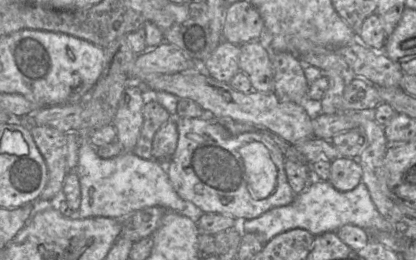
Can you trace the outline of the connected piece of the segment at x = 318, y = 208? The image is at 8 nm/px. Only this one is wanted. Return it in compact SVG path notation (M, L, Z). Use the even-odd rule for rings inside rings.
M312 180L301 193L296 195L292 203L274 207L253 219L236 220L237 224L230 229L241 230L243 233L261 233L265 236L265 242L294 228L305 229L316 236L325 232L336 232L347 224L364 229L397 233L393 226L378 212L367 186L362 181L353 190L341 192L335 189L329 181Z

